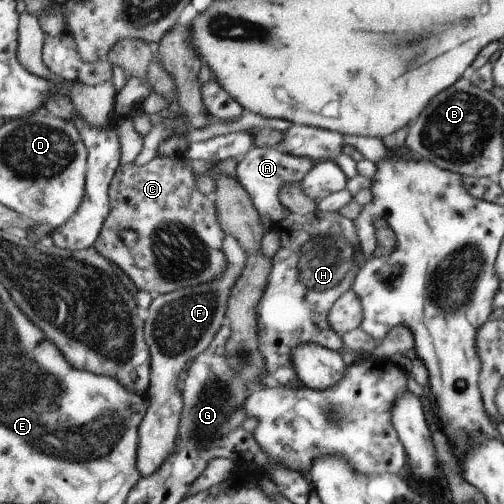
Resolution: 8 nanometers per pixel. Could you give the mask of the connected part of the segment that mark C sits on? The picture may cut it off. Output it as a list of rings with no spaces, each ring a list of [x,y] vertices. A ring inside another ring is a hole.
[[[177,154],[177,156],[165,156],[155,157],[155,160],[151,160],[147,166],[137,166],[137,164],[127,164],[127,166],[120,166],[117,170],[115,178],[113,178],[112,187],[110,188],[110,196],[112,197],[112,211],[109,213],[108,219],[105,220],[105,226],[101,232],[100,238],[94,244],[95,248],[113,261],[118,267],[120,267],[134,282],[138,290],[145,290],[153,295],[153,298],[161,294],[172,293],[176,290],[183,290],[184,288],[195,288],[199,284],[207,284],[215,278],[219,278],[225,270],[227,270],[227,256],[223,252],[223,240],[225,240],[226,234],[219,224],[219,212],[214,201],[214,197],[210,192],[205,192],[197,186],[197,177],[189,160],[185,154]],[[123,230],[134,230],[138,235],[138,239],[135,244],[127,244],[123,238],[121,238],[121,232]]]

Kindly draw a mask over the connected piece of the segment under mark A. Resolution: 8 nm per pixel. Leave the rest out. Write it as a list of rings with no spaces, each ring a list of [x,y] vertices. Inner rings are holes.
[[[254,145],[249,150],[249,154],[238,161],[235,172],[236,178],[253,198],[260,214],[278,226],[279,222],[291,213],[291,210],[285,207],[279,198],[281,188],[285,184],[301,182],[315,165],[316,162],[311,158],[298,157],[286,153],[281,148],[265,148]]]

